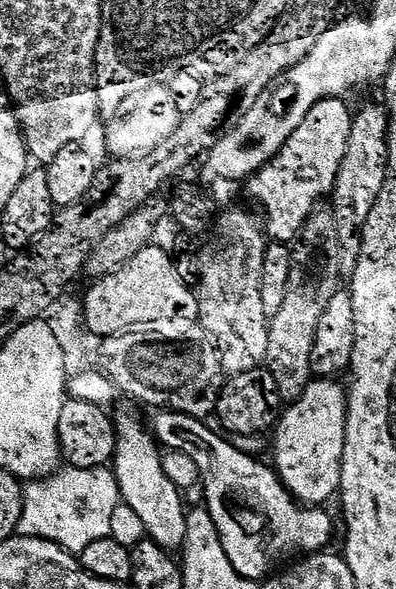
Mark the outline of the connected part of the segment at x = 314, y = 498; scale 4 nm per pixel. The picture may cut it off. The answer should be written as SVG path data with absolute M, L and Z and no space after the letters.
M318 379L317 381L311 382L310 386L302 392L301 395L297 396L294 403L285 408L284 414L281 416L280 422L277 424L276 432L278 431L278 440L274 443L274 459L272 458L273 466L276 468L279 475L282 477L282 482L286 484L286 488L290 491L290 494L294 496L295 499L301 501L306 505L326 505L326 502L330 498L337 496L339 494L340 488L342 486L342 458L346 453L346 425L348 416L348 391L344 386L341 387L341 382L331 381L329 379Z

